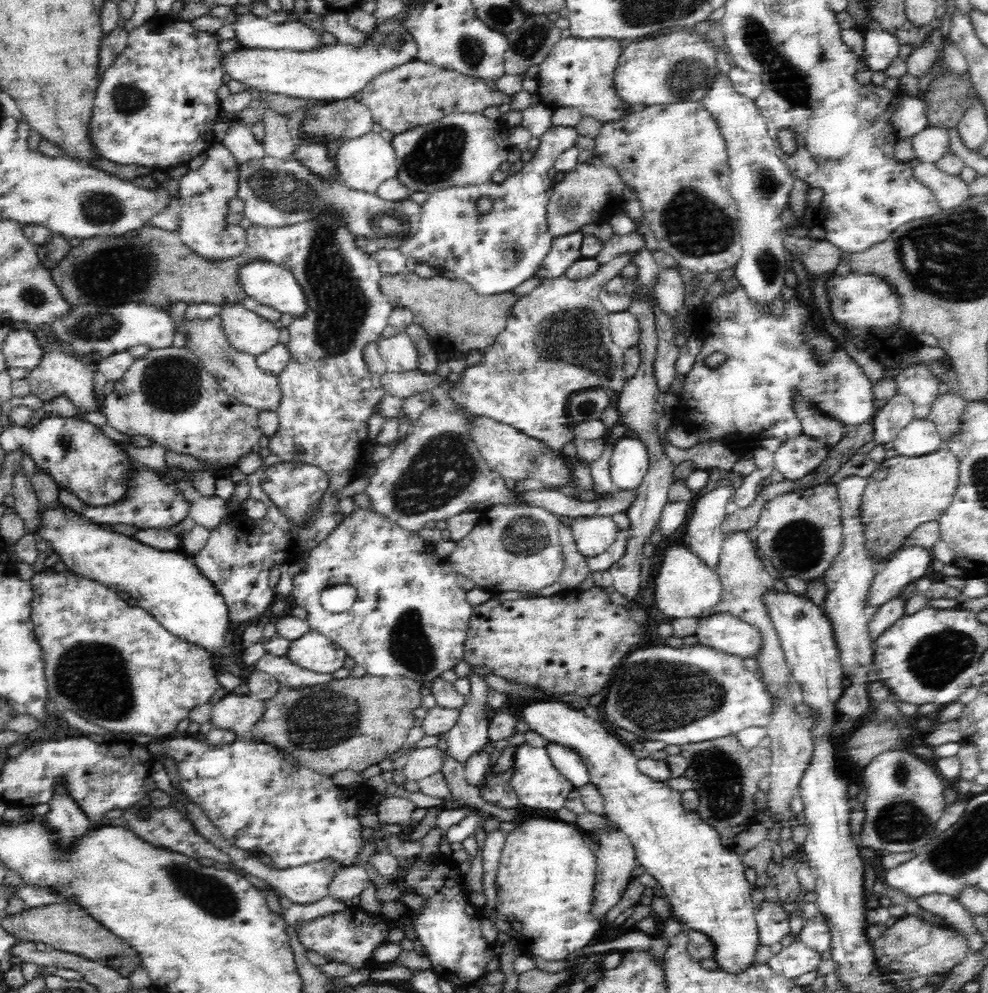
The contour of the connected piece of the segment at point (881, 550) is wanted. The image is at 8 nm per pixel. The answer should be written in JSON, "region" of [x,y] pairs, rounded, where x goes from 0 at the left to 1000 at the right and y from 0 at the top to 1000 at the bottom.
{"region":[[[955,449],[943,457],[923,461],[908,458],[888,468],[870,504],[871,540],[884,564],[899,562],[913,552],[915,543],[929,530],[953,520],[971,486],[970,469],[970,460]]]}

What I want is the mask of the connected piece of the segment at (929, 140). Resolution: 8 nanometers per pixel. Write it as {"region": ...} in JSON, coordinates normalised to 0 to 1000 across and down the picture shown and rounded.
{"region":[[[938,128],[922,140],[930,163],[947,164],[961,153],[962,137],[955,129]]]}

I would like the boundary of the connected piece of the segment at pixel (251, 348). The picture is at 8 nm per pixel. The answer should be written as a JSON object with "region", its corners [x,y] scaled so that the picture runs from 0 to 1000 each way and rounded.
{"region":[[[244,305],[225,307],[222,317],[231,344],[243,354],[261,359],[281,345],[283,331]]]}

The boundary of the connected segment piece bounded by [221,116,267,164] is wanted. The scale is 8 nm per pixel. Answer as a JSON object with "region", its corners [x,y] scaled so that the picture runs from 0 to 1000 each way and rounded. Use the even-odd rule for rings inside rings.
{"region":[[[239,117],[225,139],[224,145],[237,156],[240,164],[261,163],[270,156],[264,143],[260,143],[254,129]]]}

